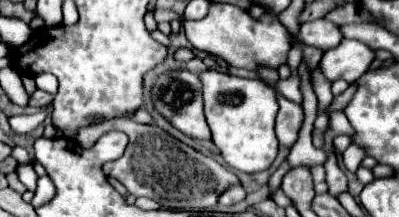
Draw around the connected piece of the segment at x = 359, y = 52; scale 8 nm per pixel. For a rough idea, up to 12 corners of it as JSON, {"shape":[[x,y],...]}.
{"shape":[[344,39],[322,55],[330,81],[354,83],[370,69],[374,49]]}

